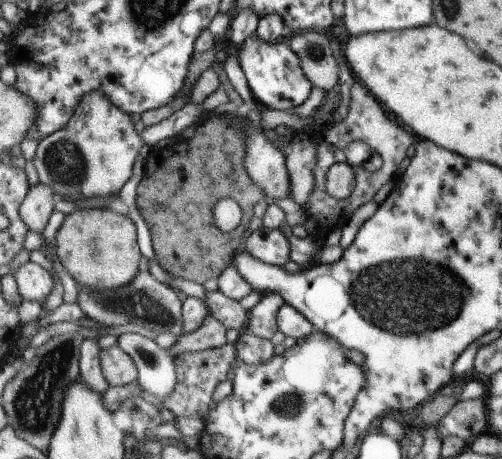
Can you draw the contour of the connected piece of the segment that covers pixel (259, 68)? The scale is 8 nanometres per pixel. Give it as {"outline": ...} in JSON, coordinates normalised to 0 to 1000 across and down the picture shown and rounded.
{"outline":[[[512,76],[500,78],[488,87],[470,122],[494,176],[498,200],[528,235],[582,244],[584,235],[600,231],[620,209],[620,174],[604,157],[602,126],[580,107],[576,92],[536,96],[512,83]]]}

